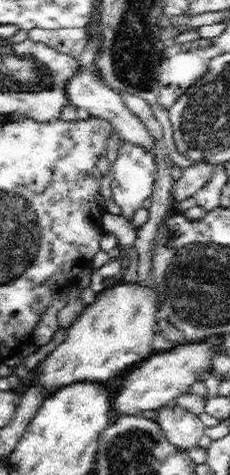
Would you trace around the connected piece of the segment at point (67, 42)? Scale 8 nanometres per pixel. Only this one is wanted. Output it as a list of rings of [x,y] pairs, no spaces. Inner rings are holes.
[[[32,28],[28,30],[28,38],[43,42],[58,52],[73,57],[80,56],[88,42],[87,31],[83,28],[54,30]]]

